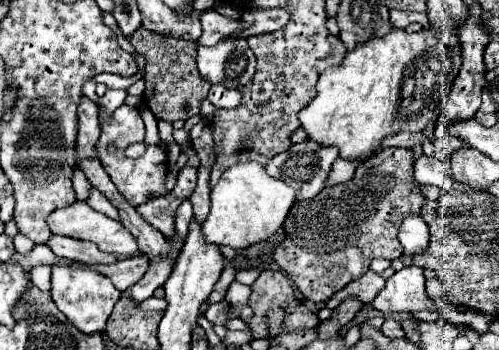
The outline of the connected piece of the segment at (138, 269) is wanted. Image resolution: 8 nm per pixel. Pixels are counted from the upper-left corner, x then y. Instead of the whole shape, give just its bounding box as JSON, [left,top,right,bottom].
[92,254,148,290]

